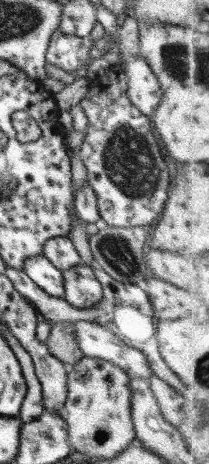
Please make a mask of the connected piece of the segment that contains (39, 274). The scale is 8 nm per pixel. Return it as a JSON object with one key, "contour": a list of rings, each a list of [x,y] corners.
{"contour":[[[43,254],[29,256],[23,260],[21,271],[34,285],[41,288],[47,295],[63,298],[65,291],[61,272]]]}

